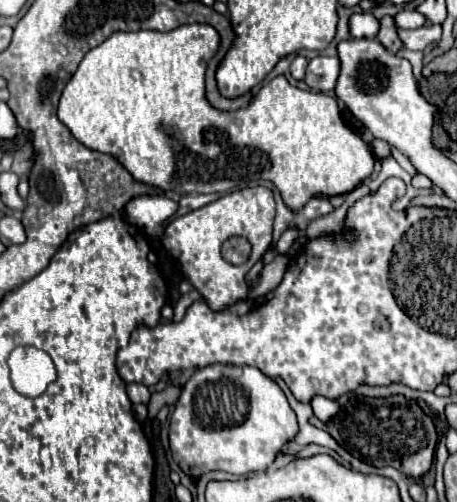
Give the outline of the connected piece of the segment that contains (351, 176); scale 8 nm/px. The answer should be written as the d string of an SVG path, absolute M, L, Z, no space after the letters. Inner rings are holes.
M186 24L172 32L114 32L102 44L92 48L78 64L78 70L62 92L58 118L86 148L116 156L136 180L164 192L228 192L236 188L234 178L240 180L246 174L250 180L262 178L272 182L282 194L284 204L298 210L312 196L346 194L372 176L374 154L370 146L364 146L362 138L342 122L338 104L328 94L300 90L288 84L284 76L276 76L270 84L260 88L248 108L236 112L220 112L212 108L204 96L204 72L218 46L220 36L208 24ZM232 150L238 154L232 156ZM206 160L216 166L216 170L210 166L204 168L202 162ZM192 166L196 170L200 166L202 174L192 174Z

